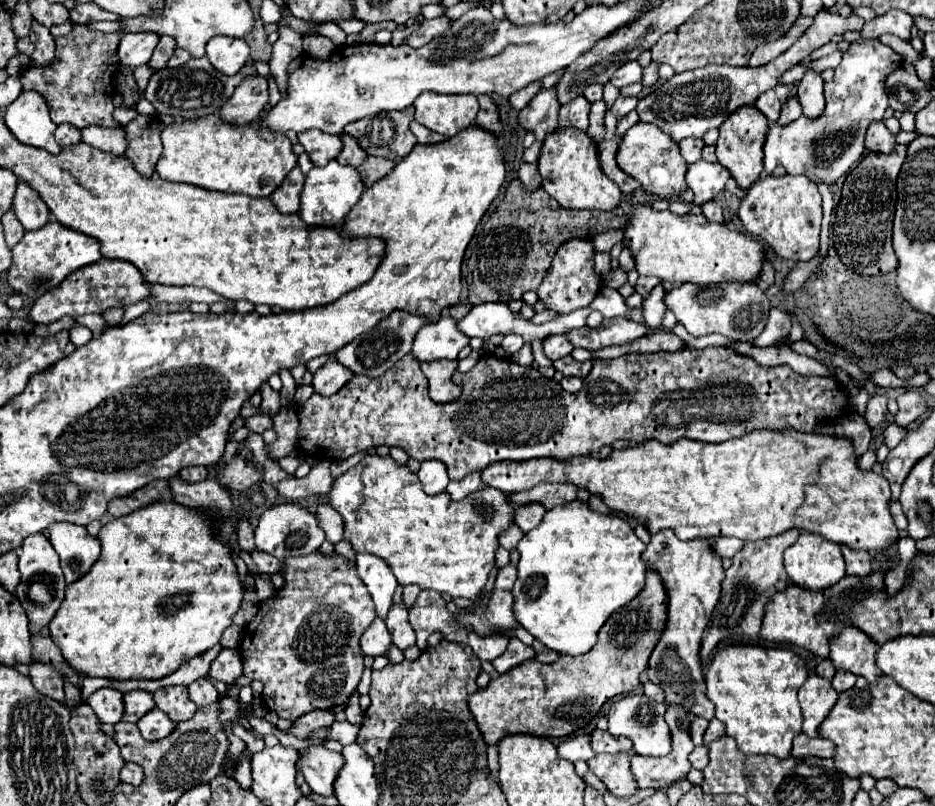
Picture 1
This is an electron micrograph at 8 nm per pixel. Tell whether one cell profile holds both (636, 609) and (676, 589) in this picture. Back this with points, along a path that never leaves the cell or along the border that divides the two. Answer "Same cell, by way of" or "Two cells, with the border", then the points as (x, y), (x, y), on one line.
Two cells, with the border (647, 669), (649, 658), (663, 635), (668, 618), (668, 596), (663, 586), (662, 578), (658, 572), (648, 571)

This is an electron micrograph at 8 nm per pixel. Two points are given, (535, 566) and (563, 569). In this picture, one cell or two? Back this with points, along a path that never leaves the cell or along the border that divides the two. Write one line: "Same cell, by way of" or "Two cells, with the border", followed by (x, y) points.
Same cell, by way of (549, 566)

